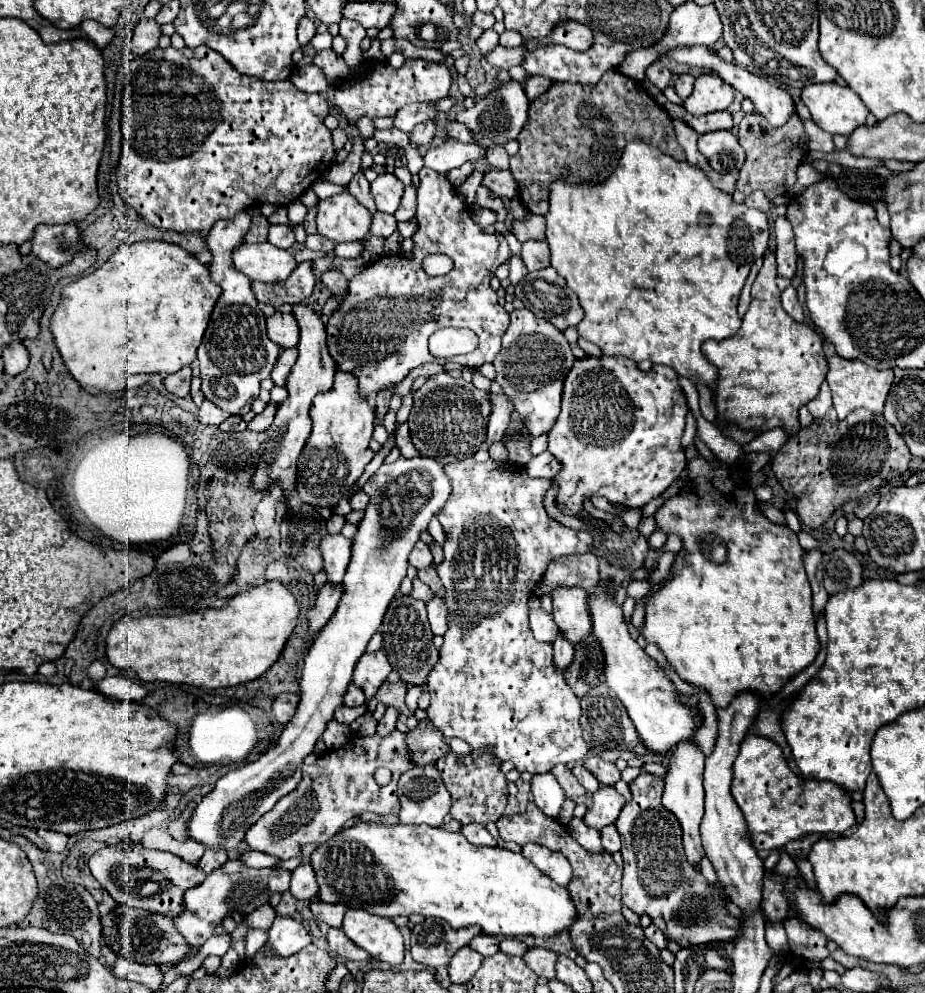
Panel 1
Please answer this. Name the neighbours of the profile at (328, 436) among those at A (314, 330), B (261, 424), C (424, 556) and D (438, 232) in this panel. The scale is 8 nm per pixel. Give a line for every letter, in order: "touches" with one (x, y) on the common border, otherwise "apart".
A: touches (311, 426)
B: apart
C: apart
D: touches (356, 383)

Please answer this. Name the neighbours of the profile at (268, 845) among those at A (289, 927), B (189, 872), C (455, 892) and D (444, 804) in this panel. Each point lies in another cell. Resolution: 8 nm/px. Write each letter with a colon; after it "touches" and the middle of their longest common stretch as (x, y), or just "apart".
A: apart
B: apart
C: touches (331, 837)
D: touches (396, 789)

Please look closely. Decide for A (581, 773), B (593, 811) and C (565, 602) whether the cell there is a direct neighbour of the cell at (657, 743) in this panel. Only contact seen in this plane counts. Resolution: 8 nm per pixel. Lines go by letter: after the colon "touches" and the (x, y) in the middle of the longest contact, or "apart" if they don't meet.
A: apart
B: apart
C: touches (590, 611)

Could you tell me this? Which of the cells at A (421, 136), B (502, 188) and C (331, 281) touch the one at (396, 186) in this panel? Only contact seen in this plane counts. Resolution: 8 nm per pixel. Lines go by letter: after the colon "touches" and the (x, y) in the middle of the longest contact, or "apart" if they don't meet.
A: apart
B: apart
C: apart

